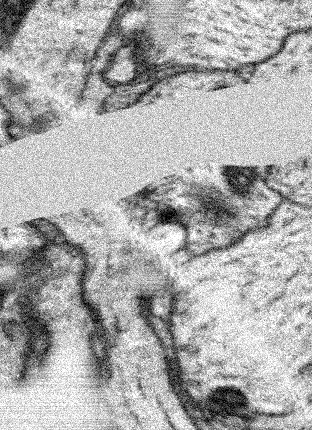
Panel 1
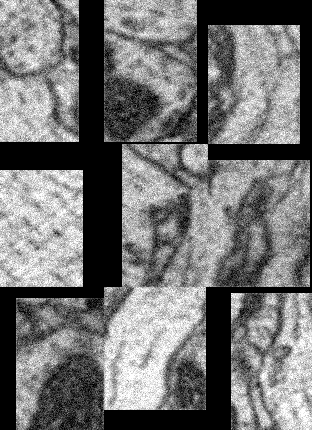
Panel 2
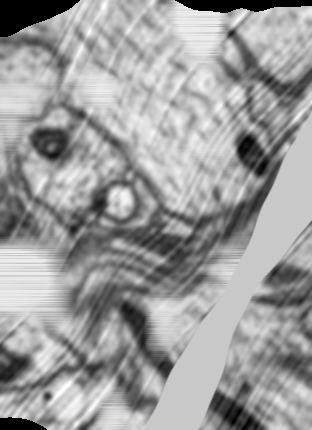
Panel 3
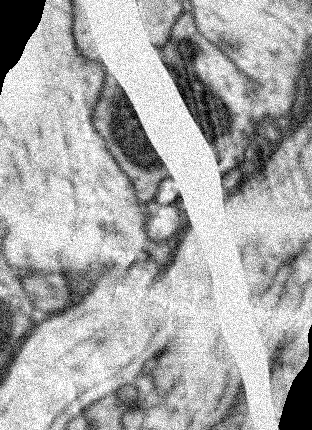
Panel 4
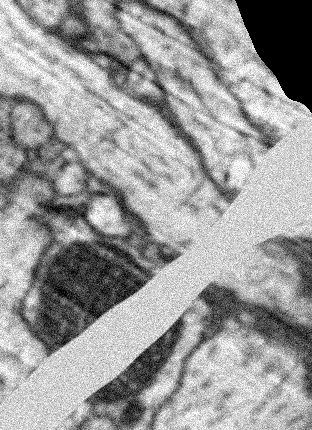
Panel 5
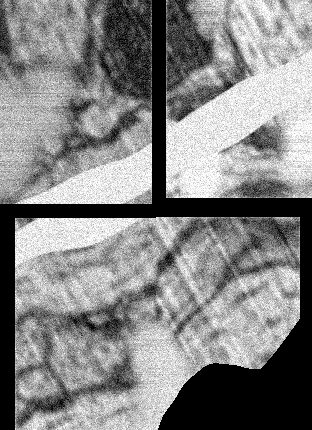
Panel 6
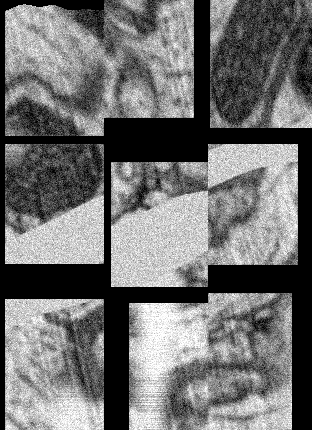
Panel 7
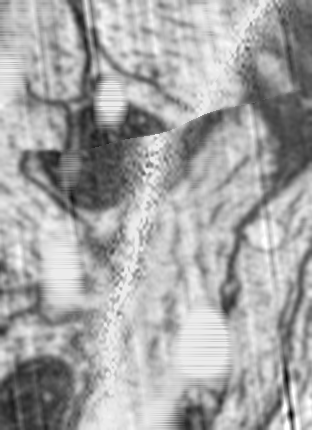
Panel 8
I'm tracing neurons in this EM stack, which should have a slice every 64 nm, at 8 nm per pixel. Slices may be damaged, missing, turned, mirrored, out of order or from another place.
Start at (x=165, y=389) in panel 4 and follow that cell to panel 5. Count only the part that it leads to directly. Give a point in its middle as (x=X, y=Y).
(x=142, y=83)

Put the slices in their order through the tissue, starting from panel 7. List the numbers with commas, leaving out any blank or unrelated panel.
7, 6, 5, 8, 4, 2, 1, 3

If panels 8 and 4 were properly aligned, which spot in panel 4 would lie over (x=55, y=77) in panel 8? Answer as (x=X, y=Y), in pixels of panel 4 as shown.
(x=146, y=13)

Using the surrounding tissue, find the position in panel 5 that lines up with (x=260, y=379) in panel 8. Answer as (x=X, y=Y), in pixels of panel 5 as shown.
(x=172, y=42)

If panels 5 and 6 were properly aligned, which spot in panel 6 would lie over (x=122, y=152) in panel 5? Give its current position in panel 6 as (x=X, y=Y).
(x=133, y=233)

